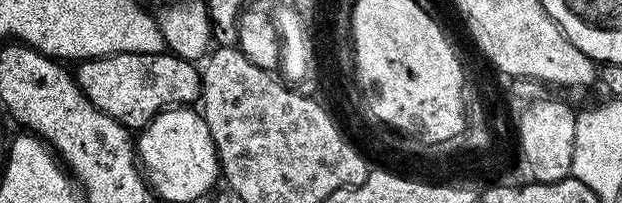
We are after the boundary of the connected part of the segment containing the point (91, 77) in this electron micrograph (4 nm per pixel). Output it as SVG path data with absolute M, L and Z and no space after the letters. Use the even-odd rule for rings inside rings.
M117 53L85 59L74 68L75 83L93 101L101 113L113 117L121 126L138 133L151 124L155 116L168 107L186 107L194 104L203 93L203 76L192 60L179 55L160 53Z

